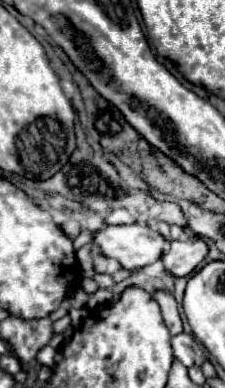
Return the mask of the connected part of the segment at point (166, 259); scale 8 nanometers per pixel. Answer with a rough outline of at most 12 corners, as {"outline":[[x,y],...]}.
{"outline":[[172,240],[162,264],[172,276],[188,276],[208,254],[204,240]]}

